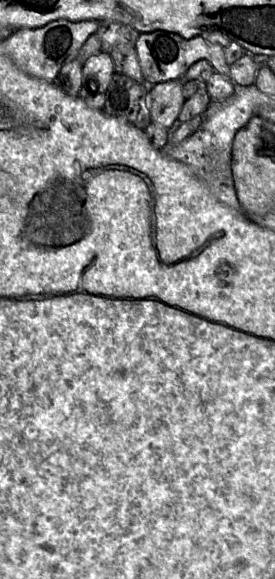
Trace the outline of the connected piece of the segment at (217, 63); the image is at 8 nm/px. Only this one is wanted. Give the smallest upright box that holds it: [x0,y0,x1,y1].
[135,30,230,85]

